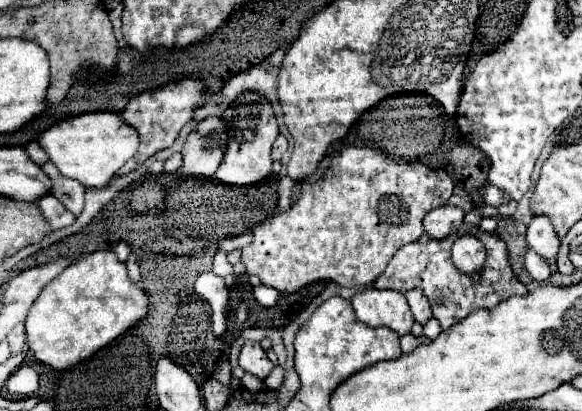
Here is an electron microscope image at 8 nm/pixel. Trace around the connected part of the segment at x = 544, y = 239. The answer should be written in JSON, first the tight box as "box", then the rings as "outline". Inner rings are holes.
{"box":[526,215,560,259],"outline":[[[546,215],[532,217],[532,221],[528,225],[526,241],[528,241],[528,247],[532,247],[544,259],[556,257],[558,247],[560,247],[560,239],[556,235],[556,229],[552,227],[552,221]]]}

